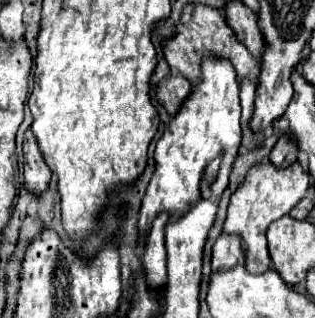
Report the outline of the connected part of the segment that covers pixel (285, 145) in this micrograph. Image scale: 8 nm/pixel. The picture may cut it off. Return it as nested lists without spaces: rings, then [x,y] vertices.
[[[281,136],[277,140],[277,144],[273,146],[271,154],[269,154],[269,160],[273,162],[273,166],[277,168],[289,168],[295,160],[297,160],[297,144],[293,138],[289,136]]]

